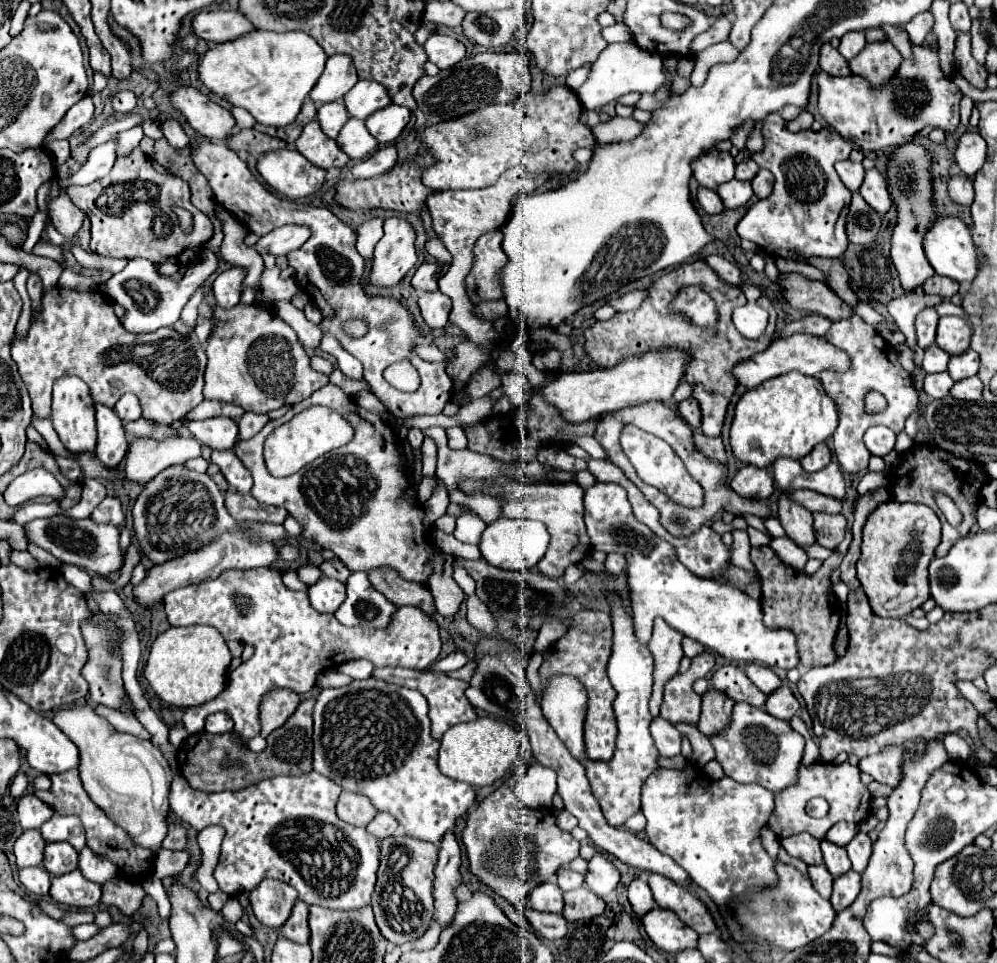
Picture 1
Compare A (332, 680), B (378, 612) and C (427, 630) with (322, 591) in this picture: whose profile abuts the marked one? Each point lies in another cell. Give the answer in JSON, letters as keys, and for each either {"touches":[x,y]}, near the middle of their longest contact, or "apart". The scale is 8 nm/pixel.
{"A":"apart","B":{"touches":[343,600]},"C":{"touches":[316,609]}}

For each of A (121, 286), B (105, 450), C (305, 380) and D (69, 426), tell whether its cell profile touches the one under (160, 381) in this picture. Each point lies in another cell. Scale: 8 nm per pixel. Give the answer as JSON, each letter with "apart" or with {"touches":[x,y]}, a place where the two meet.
{"A":{"touches":[142,332]},"B":{"touches":[104,404]},"C":{"touches":[204,372]},"D":{"touches":[65,376]}}

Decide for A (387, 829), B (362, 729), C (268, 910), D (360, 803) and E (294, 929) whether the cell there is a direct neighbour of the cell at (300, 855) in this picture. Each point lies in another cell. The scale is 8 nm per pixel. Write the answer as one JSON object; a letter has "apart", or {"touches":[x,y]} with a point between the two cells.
{"A":{"touches":[371,834]},"B":{"touches":[328,778]},"C":{"touches":[277,879]},"D":{"touches":[341,818]},"E":{"touches":[303,901]}}

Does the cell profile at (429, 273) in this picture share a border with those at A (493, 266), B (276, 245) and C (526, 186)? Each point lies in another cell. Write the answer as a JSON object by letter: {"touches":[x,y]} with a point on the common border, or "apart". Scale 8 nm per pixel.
{"A":"apart","B":"apart","C":{"touches":[438,279]}}

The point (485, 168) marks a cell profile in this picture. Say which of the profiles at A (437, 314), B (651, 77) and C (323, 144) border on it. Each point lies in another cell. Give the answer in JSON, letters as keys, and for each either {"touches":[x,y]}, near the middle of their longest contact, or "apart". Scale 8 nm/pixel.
{"A":"apart","B":{"touches":[579,100]},"C":"apart"}

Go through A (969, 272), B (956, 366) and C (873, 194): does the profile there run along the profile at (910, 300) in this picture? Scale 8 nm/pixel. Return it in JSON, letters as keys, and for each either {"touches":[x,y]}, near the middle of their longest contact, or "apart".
{"A":"apart","B":"apart","C":"apart"}

